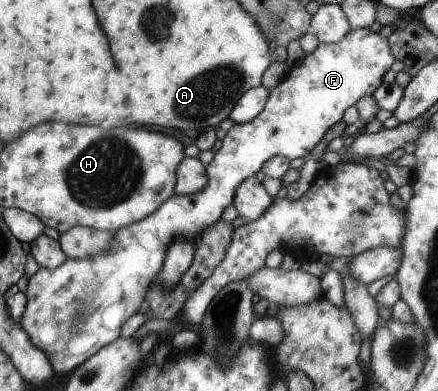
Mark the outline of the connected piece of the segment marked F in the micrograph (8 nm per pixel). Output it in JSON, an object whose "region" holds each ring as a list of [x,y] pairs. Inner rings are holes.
{"region":[[[353,28],[341,38],[341,41],[334,44],[319,42],[319,45],[315,48],[315,51],[312,51],[309,55],[306,55],[300,65],[289,68],[277,86],[269,91],[263,109],[255,117],[253,117],[253,119],[233,124],[233,126],[226,131],[224,137],[222,138],[222,145],[220,149],[217,153],[214,153],[213,160],[204,166],[208,180],[203,189],[200,189],[194,194],[187,194],[184,196],[178,196],[174,193],[168,200],[165,200],[147,217],[141,218],[138,222],[132,223],[131,225],[119,228],[113,234],[112,240],[110,241],[110,247],[105,252],[102,252],[97,256],[93,256],[91,261],[89,257],[84,258],[83,260],[67,258],[55,269],[48,270],[47,268],[38,268],[36,273],[28,278],[27,286],[24,292],[25,297],[27,298],[27,303],[25,304],[24,312],[21,314],[20,327],[27,334],[27,337],[30,339],[31,343],[45,354],[45,357],[47,357],[50,366],[52,367],[52,371],[54,373],[61,373],[61,375],[63,375],[63,373],[68,375],[74,367],[77,367],[77,365],[83,363],[84,359],[87,359],[90,355],[93,355],[100,347],[103,347],[110,341],[113,341],[119,335],[119,328],[125,319],[135,314],[139,305],[142,304],[146,289],[149,285],[151,285],[153,277],[155,277],[155,275],[157,275],[160,271],[166,247],[169,243],[171,243],[171,240],[176,240],[177,236],[185,236],[194,243],[194,237],[198,233],[201,233],[201,231],[205,228],[208,228],[208,225],[214,224],[217,220],[219,220],[221,213],[223,213],[223,209],[232,203],[234,189],[237,185],[239,185],[246,177],[254,176],[255,173],[260,170],[260,167],[266,159],[269,159],[271,156],[285,156],[290,160],[297,157],[305,158],[311,149],[313,149],[313,146],[321,139],[321,137],[323,137],[325,131],[327,131],[333,123],[337,123],[342,119],[342,113],[344,112],[344,109],[347,109],[347,106],[353,105],[361,96],[372,95],[373,90],[377,89],[377,86],[381,83],[384,73],[389,70],[389,66],[394,60],[395,59],[391,53],[390,45],[388,44],[387,39],[383,36],[381,37],[381,35],[377,32],[371,33],[371,31],[368,31],[367,28]]]}

